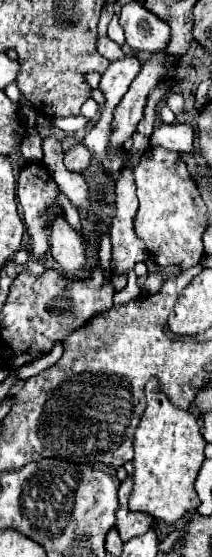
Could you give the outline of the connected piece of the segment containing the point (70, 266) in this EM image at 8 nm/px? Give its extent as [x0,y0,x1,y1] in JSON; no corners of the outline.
[50,216,88,274]

